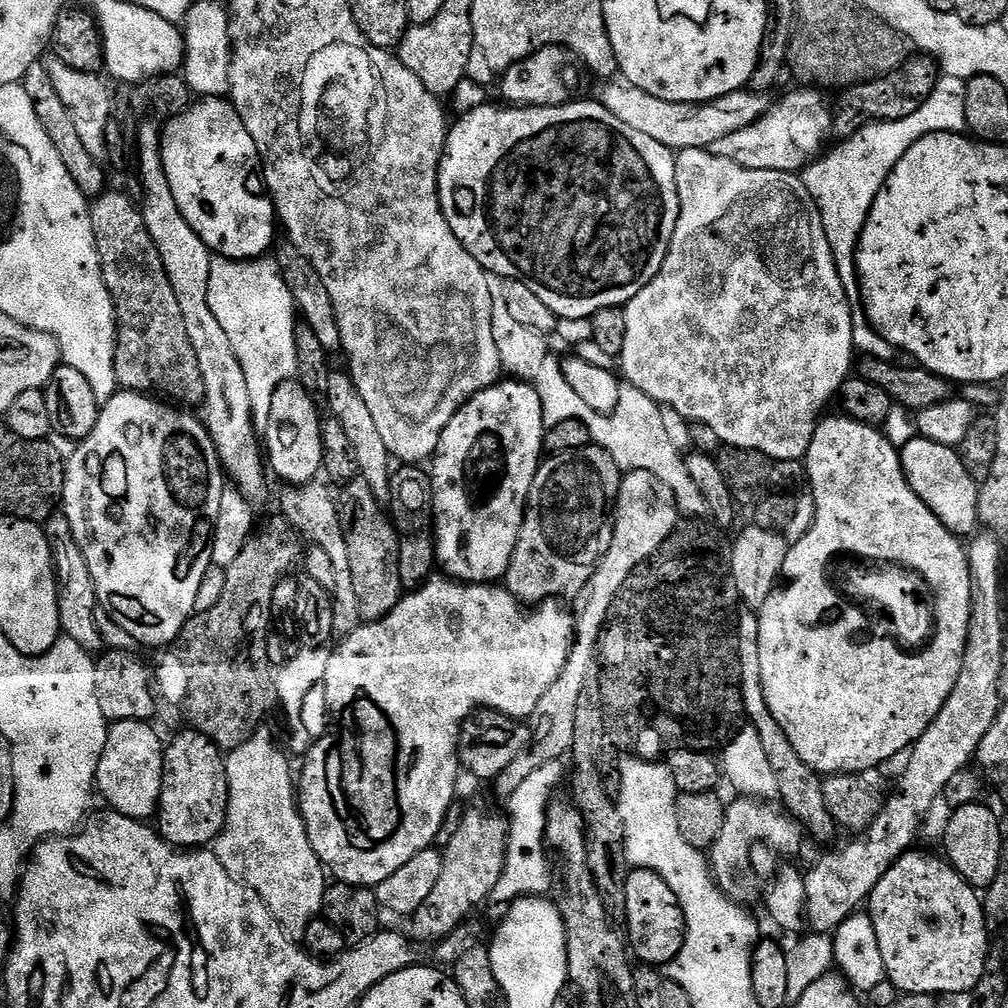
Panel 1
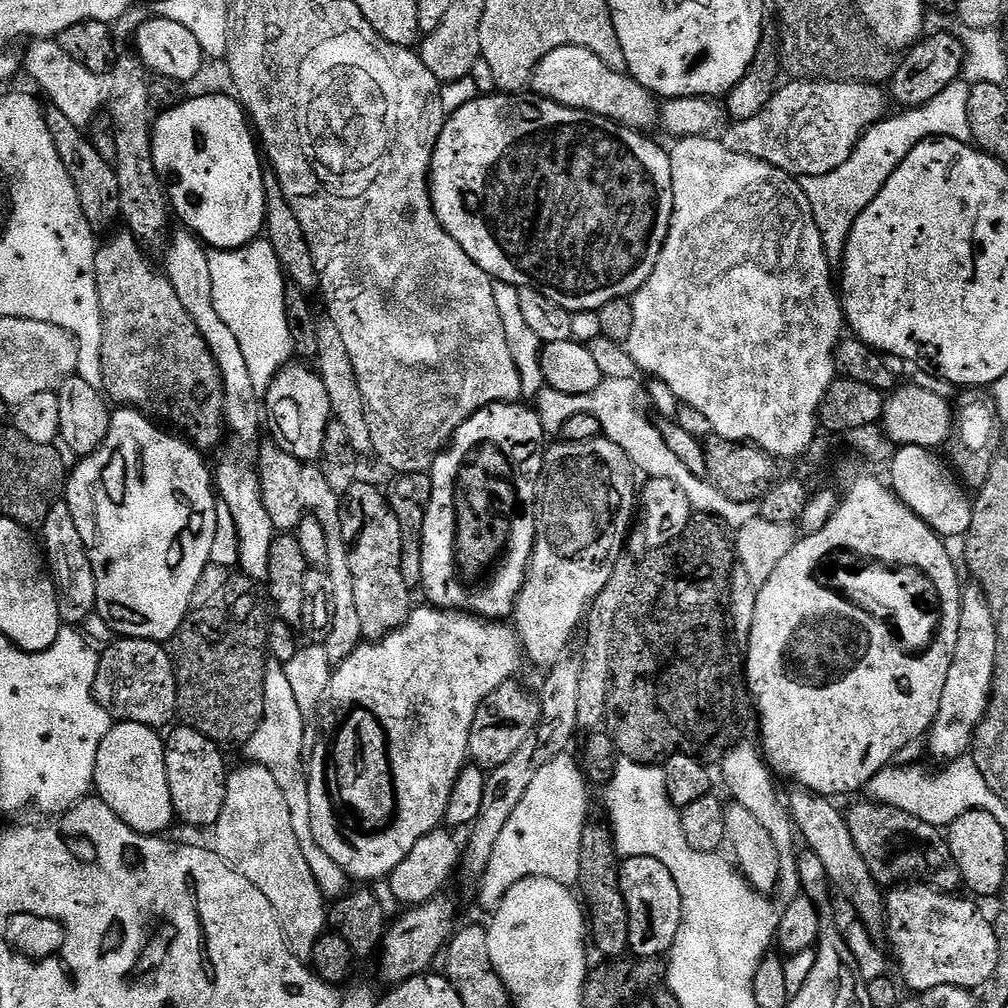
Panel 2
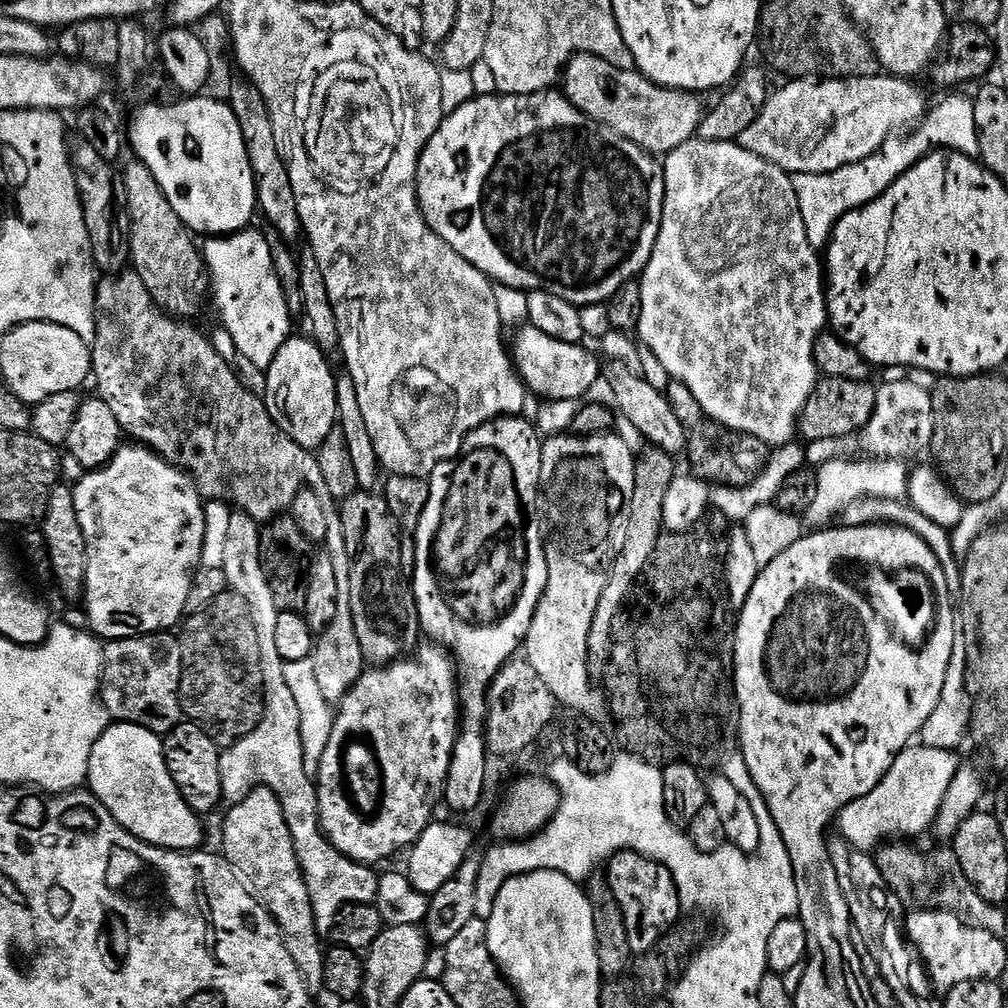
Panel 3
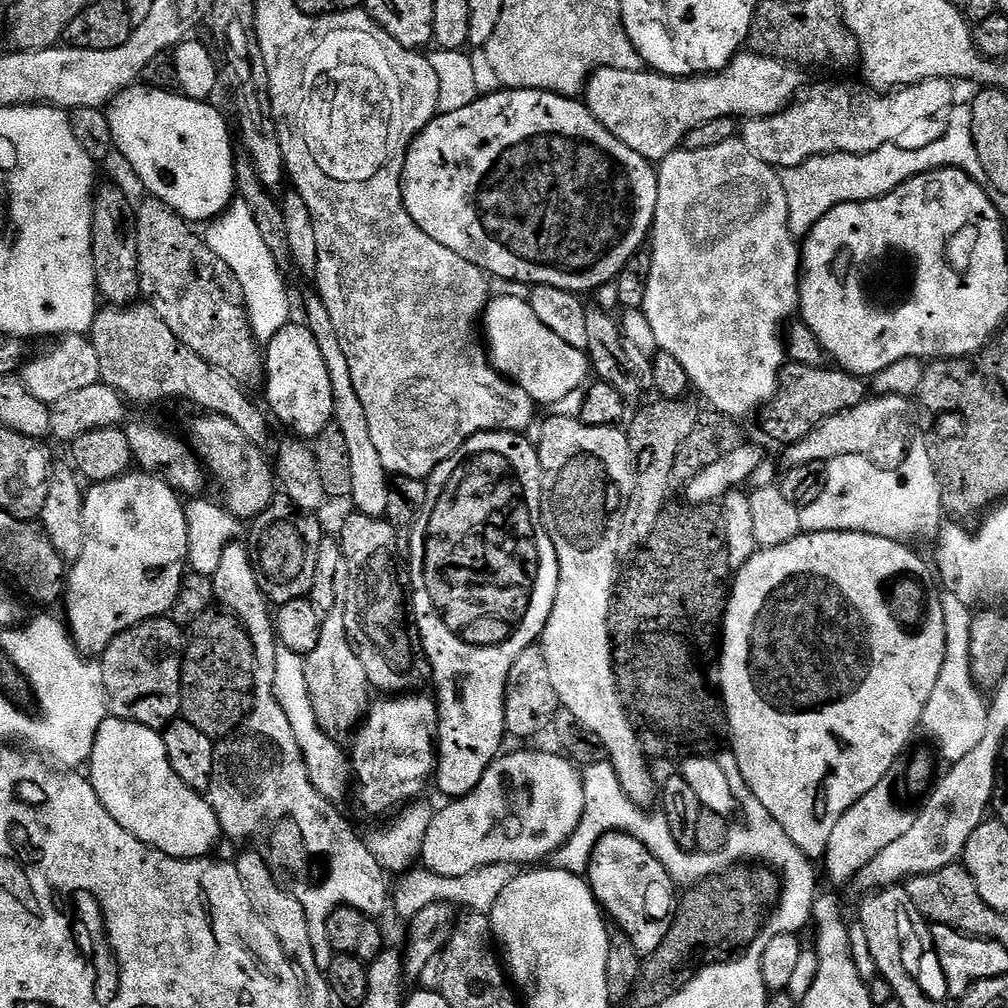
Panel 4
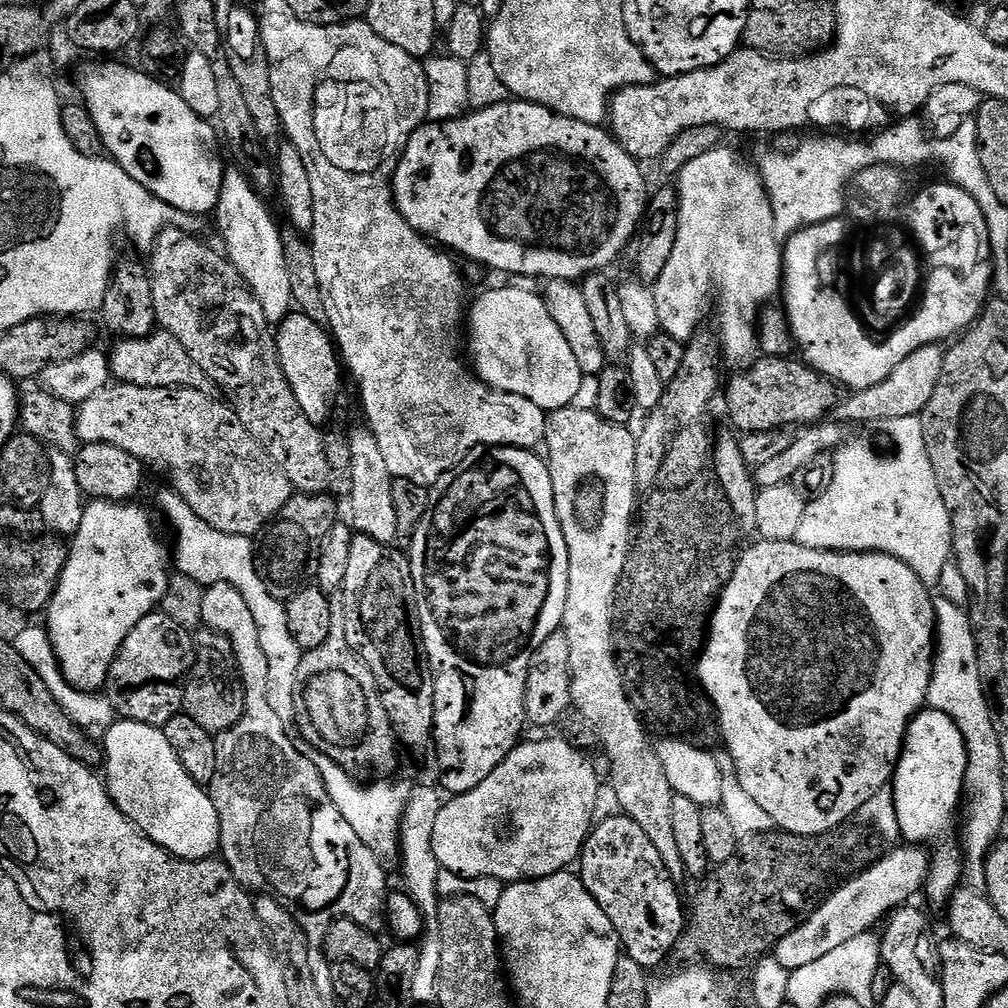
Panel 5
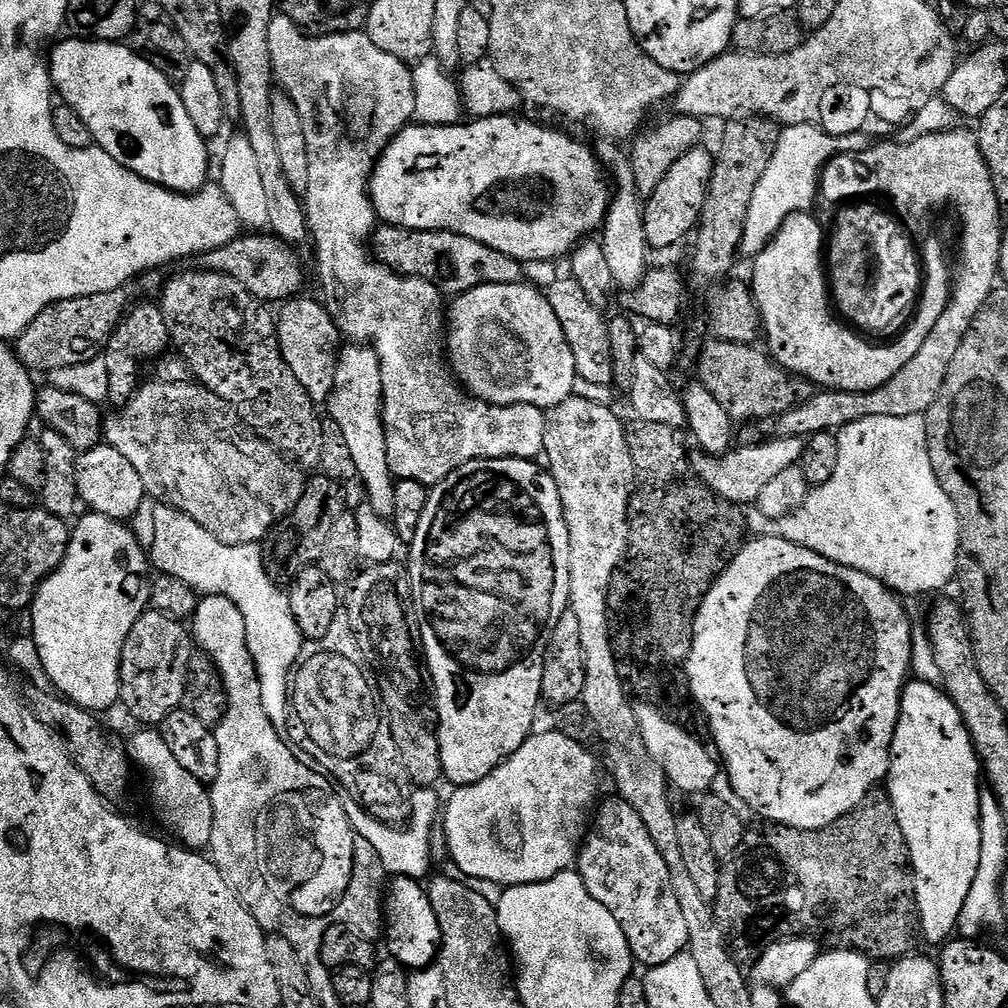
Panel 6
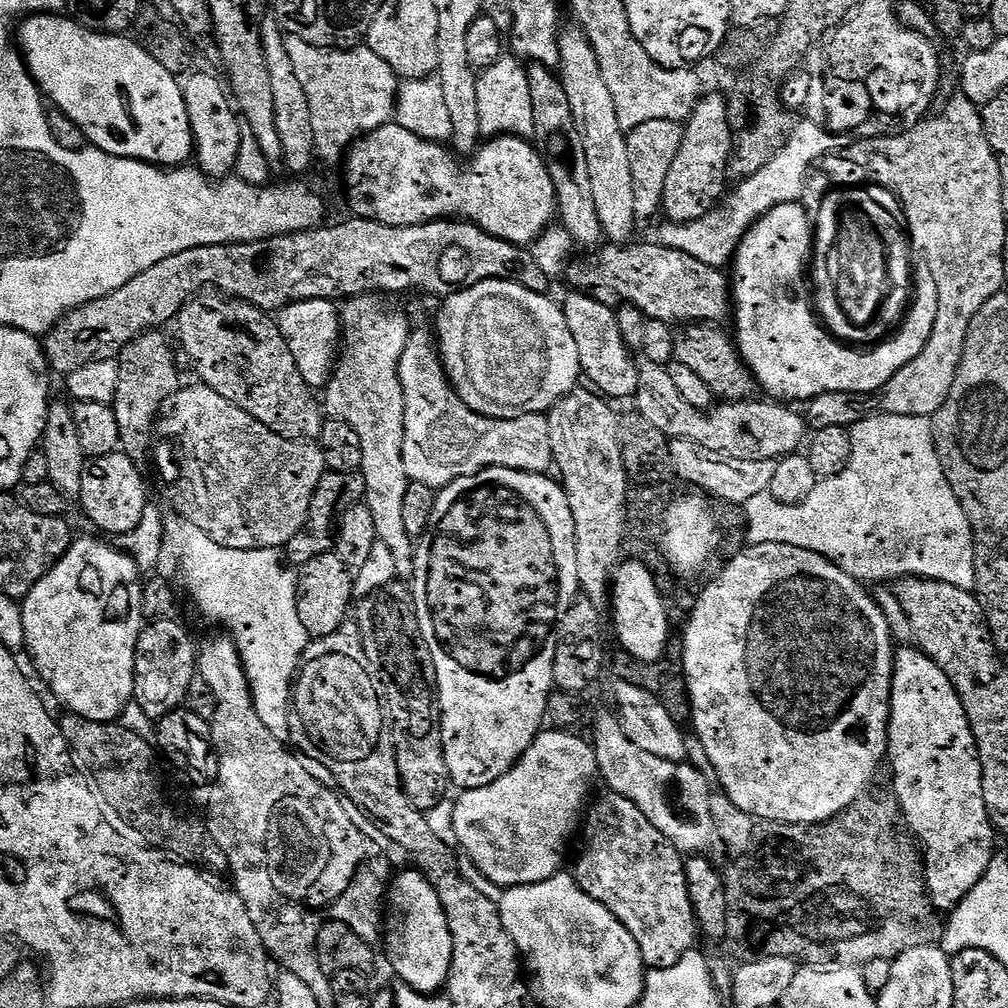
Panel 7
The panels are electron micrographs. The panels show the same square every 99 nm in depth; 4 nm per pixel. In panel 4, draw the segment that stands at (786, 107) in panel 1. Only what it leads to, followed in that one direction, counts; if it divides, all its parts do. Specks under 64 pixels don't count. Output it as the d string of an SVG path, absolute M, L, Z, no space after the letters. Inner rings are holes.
M942 78L898 88L887 94L876 90L851 92L840 84L810 88L778 114L743 121L742 139L750 154L758 154L762 162L777 170L802 166L802 162L815 156L839 152L855 156L870 154L887 144L903 141L900 139L907 132L914 131L927 120L943 117L957 103L953 81Z

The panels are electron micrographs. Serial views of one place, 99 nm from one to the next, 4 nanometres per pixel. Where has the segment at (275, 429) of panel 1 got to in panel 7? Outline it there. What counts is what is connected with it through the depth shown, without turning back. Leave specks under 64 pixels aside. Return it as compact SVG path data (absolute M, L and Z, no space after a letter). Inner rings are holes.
M330 300L294 302L280 309L278 323L282 338L286 338L286 346L290 346L290 354L294 354L298 374L302 374L308 387L313 390L327 388L342 344L342 316L337 305Z

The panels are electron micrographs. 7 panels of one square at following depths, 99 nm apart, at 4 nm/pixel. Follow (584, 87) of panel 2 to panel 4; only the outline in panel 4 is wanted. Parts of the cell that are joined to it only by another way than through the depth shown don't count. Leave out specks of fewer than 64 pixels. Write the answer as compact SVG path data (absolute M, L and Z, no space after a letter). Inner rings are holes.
M744 50L721 72L691 78L664 76L661 72L651 70L635 72L597 68L589 78L588 86L582 96L592 112L592 117L602 126L606 126L606 130L610 130L610 134L614 134L618 142L630 146L630 150L634 150L634 154L642 154L642 158L659 162L683 145L686 134L690 134L690 130L706 122L714 122L718 118L759 118L784 111L805 87L804 80L800 76L803 76L801 69L795 66L783 64L781 60L772 60L769 56L758 56L751 50Z

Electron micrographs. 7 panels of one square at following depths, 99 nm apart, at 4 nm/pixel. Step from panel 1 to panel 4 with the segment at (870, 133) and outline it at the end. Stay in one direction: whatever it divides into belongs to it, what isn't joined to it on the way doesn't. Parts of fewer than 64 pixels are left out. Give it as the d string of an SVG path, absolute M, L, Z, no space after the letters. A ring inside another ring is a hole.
M953 107L947 117L948 133L922 145L921 148L900 148L904 146L887 144L870 154L855 156L839 152L829 156L815 156L802 162L802 166L783 169L780 172L780 181L790 202L792 235L797 238L807 236L808 231L825 214L834 210L834 206L846 202L861 204L863 200L882 198L910 178L935 172L938 168L960 168L966 174L970 174L970 178L987 185L986 170L982 170L982 162L978 162L978 150L974 146L971 107L960 107Z

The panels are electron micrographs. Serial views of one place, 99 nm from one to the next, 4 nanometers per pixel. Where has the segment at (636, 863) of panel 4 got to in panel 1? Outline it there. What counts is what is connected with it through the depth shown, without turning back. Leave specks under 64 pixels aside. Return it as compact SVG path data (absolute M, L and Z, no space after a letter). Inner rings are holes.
M632 868L623 877L624 916L628 919L628 932L626 940L630 945L630 952L633 957L640 959L639 963L644 966L666 966L682 950L684 941L684 915L680 909L678 898L674 890L657 872L651 872L645 868Z

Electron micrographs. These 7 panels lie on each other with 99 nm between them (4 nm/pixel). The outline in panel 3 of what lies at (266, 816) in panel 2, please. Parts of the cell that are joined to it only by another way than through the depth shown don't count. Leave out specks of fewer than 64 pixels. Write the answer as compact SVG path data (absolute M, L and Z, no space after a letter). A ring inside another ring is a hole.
M255 788L246 798L242 798L236 804L227 809L228 817L224 820L224 849L222 855L228 861L238 882L250 890L250 894L260 905L271 914L280 927L280 933L284 935L286 950L290 950L290 958L294 958L294 966L302 974L302 978L308 983L308 988L314 994L324 988L324 953L320 948L322 933L316 928L314 910L310 902L310 890L304 881L304 871L300 868L298 854L294 850L294 838L290 834L290 826L284 817L282 802L268 788Z

